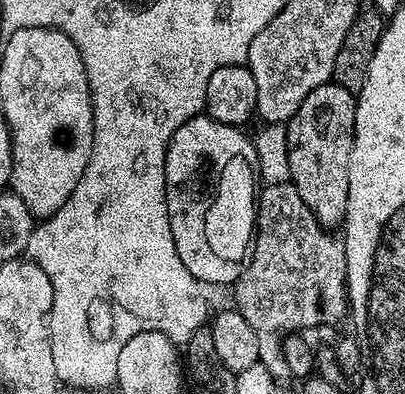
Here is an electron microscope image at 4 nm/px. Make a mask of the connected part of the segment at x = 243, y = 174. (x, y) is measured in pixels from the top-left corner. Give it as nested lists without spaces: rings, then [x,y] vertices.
[[[199,114],[192,117],[166,145],[166,209],[170,215],[172,238],[180,254],[180,262],[203,285],[233,285],[246,269],[248,253],[256,231],[256,157],[254,141],[245,136],[241,127],[216,122],[212,117]]]

